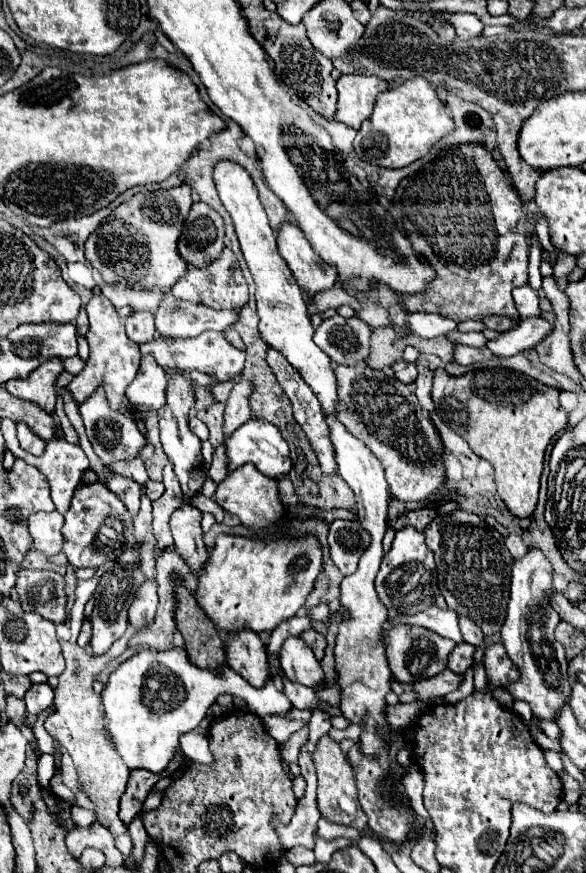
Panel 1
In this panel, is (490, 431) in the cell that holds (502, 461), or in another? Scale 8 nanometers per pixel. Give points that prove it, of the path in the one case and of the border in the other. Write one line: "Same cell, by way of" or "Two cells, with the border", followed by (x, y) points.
Same cell, by way of (488, 440)

